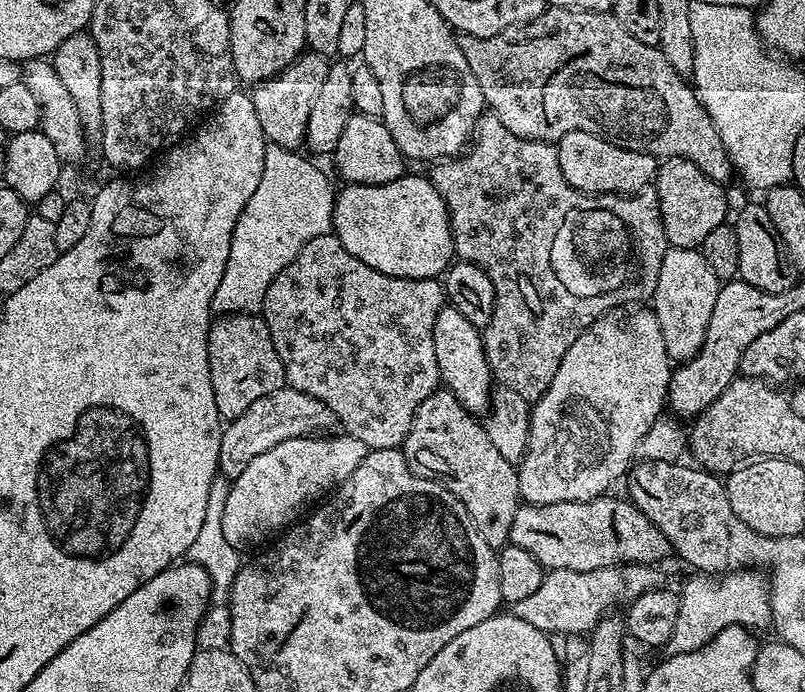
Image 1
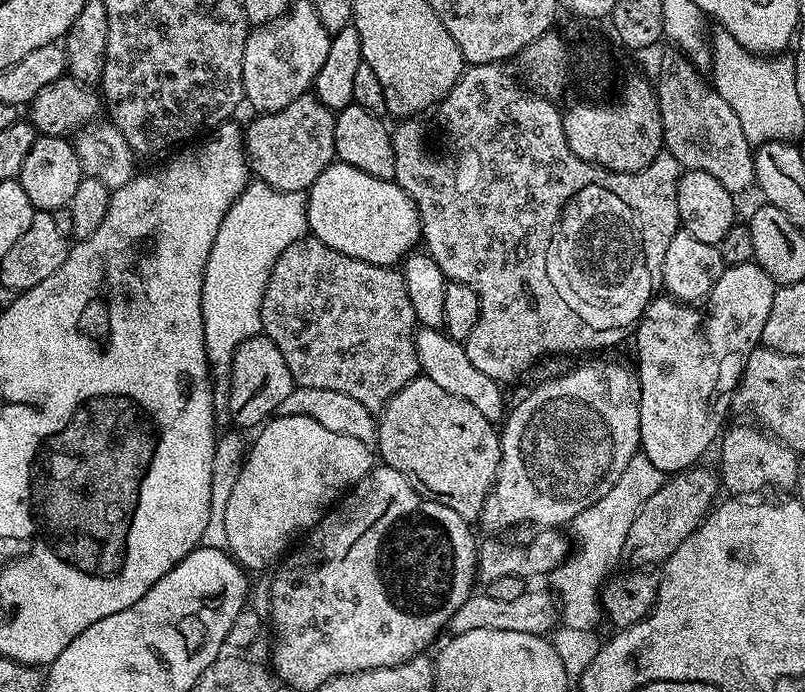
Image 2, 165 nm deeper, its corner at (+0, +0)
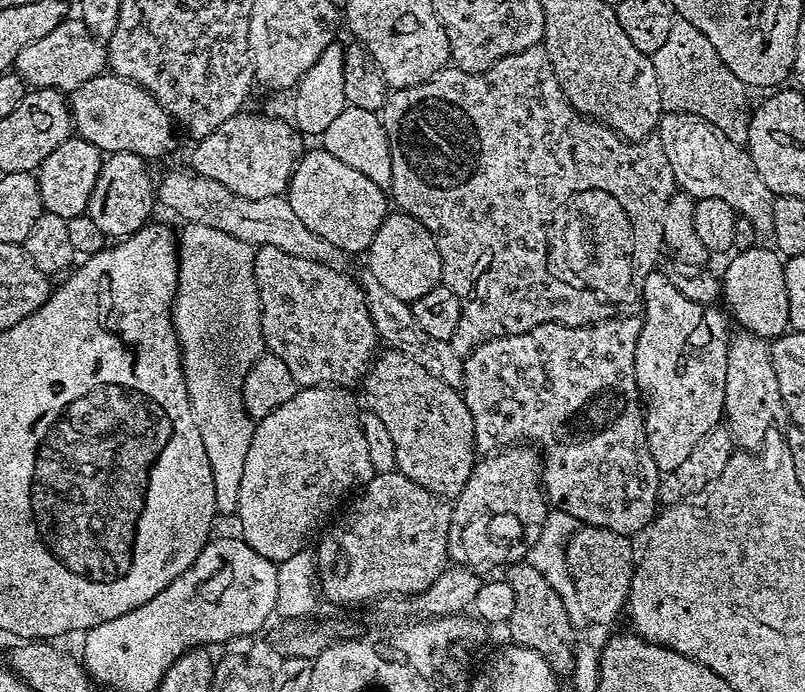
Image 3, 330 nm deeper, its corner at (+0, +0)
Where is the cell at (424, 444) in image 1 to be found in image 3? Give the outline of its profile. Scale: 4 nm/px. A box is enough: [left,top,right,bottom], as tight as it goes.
[367,350,478,496]

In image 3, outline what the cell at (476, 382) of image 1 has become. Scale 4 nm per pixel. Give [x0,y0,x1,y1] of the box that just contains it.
[366,210,442,300]

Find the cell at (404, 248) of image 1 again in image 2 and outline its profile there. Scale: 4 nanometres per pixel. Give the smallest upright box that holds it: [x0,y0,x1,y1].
[306,162,421,266]

